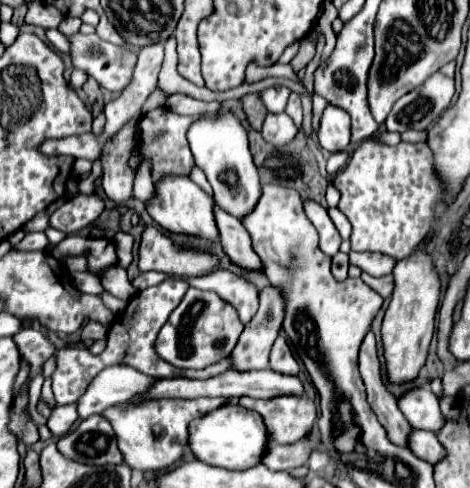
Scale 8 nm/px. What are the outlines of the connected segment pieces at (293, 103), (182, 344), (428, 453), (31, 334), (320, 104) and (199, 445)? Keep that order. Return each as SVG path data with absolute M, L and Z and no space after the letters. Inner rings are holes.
M291 92L285 112L295 120L297 126L301 126L301 100L299 100L299 94L297 92Z
M189 288L179 306L171 312L167 324L159 330L155 352L175 368L205 368L227 358L231 348L235 348L241 332L243 322L229 302L219 298L215 292Z
M413 430L411 436L407 438L407 446L415 456L427 460L429 464L435 464L443 458L443 446L439 444L439 440L433 432Z
M25 330L13 336L21 356L29 362L31 372L29 372L29 380L33 380L33 376L41 370L41 364L53 354L55 346L37 330Z
M313 96L312 98L312 127L313 134L317 134L317 126L319 126L321 120L321 114L323 114L323 108L327 106L327 102L323 98L317 98Z
M237 404L217 408L215 412L209 412L207 416L201 416L199 420L191 422L189 436L191 450L197 456L197 460L225 470L247 470L257 466L263 460L267 444L271 440L271 434L261 416Z

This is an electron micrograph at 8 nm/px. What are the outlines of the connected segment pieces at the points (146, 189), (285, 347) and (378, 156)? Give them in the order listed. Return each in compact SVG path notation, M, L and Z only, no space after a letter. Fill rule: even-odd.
M141 162L137 168L137 178L135 178L135 188L133 188L133 196L141 202L147 202L155 196L155 186L151 182L151 174L149 174L149 164Z
M277 336L273 348L271 348L271 368L281 374L297 374L300 365L285 336Z
M367 138L353 152L345 168L341 168L331 184L339 190L339 210L353 226L351 250L355 252L381 252L395 260L407 258L413 248L431 230L435 212L441 206L443 188L431 164L427 144L387 146L385 142Z

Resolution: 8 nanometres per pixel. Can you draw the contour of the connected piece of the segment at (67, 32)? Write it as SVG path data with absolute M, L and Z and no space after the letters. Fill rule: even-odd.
M64 18L60 23L58 29L65 36L69 37L77 33L82 25L82 20L80 18Z

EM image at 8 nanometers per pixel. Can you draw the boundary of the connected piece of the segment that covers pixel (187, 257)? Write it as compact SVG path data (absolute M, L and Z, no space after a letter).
M145 228L139 242L139 270L159 270L183 276L201 276L217 266L217 258L203 252L181 250L165 234Z

